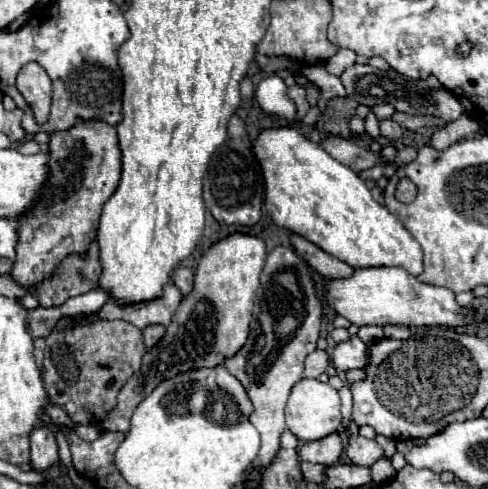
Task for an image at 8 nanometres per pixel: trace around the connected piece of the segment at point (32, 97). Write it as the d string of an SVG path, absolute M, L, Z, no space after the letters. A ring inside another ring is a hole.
M28 62L18 72L16 86L24 96L24 100L30 104L36 122L44 124L50 114L50 98L52 98L52 84L46 70L36 62Z

